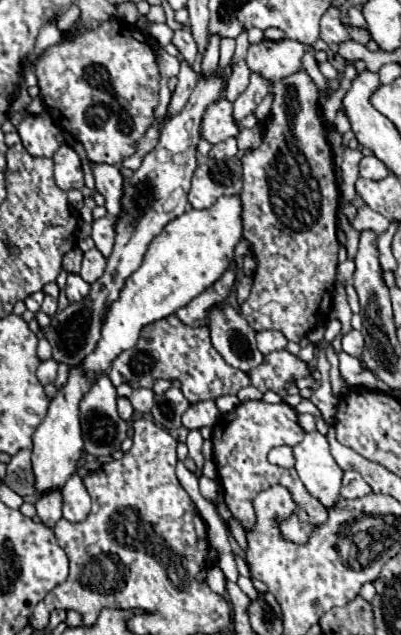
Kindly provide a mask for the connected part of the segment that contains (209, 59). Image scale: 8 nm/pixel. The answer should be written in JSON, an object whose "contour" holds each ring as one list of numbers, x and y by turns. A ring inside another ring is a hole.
{"contour":[[211,35,211,41,209,41,209,47,207,47,207,53,205,53,203,63,201,63,201,67,203,67,205,73,213,73,215,67,217,67,217,63,219,63,219,41,221,41,219,35]]}

